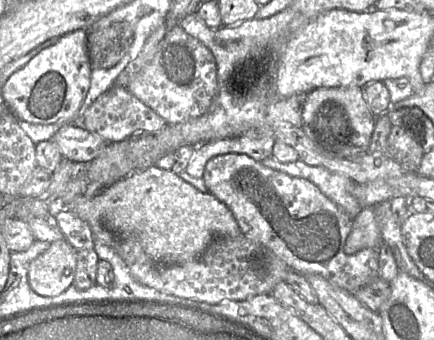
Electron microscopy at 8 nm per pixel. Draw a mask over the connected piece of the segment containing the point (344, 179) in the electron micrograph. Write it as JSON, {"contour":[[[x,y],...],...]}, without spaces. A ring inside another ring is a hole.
{"contour":[[[269,156],[260,162],[274,170],[309,180],[352,220],[363,208],[353,194],[356,183],[343,174],[333,172],[322,166],[308,165],[300,159],[290,163],[283,163],[273,156]]]}

